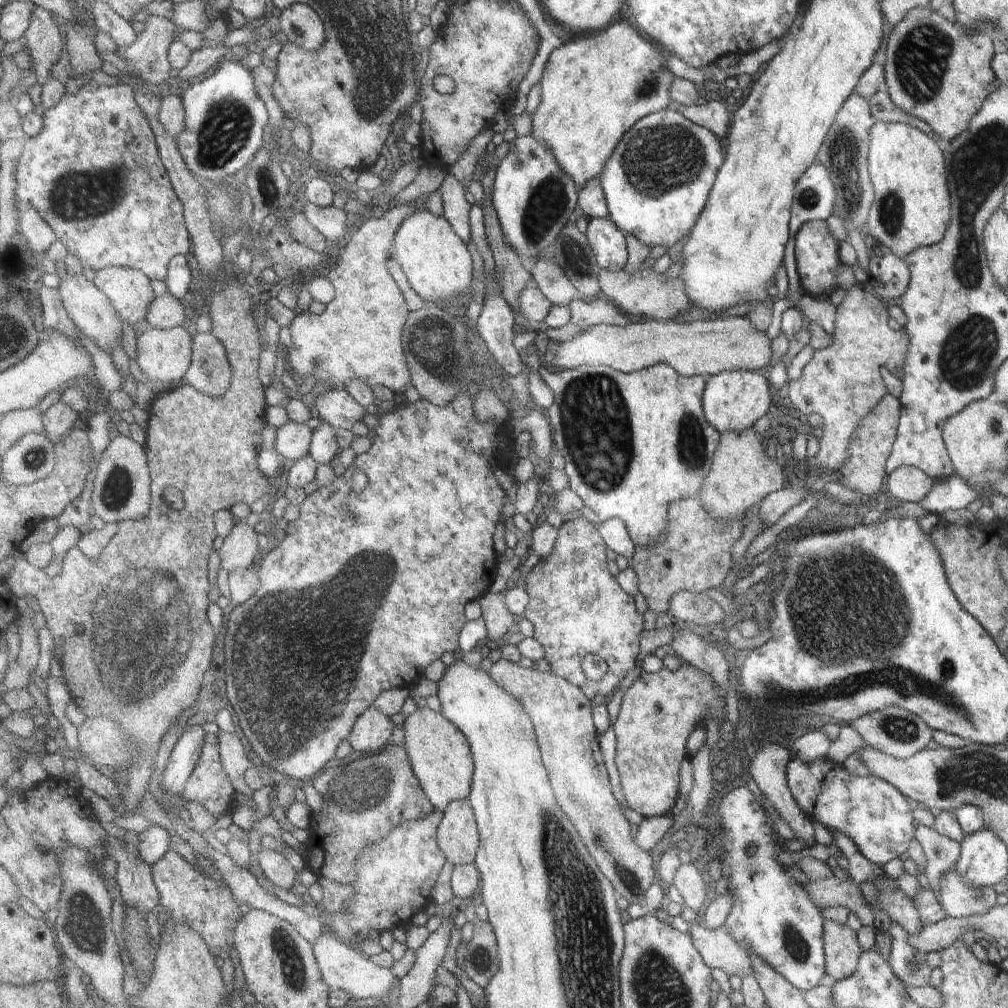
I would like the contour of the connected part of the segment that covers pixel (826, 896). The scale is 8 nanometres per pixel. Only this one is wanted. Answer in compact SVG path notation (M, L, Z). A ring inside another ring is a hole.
M831 876L809 881L808 885L802 887L818 910L839 905L855 914L861 925L871 927L874 920L872 910L857 885L849 876L845 880Z

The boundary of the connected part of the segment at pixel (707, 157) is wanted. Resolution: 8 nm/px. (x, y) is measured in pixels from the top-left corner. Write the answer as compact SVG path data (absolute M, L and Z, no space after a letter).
M663 109L641 119L609 159L604 174L599 176L606 194L610 219L625 233L631 234L648 248L652 246L675 246L696 227L703 212L713 184L715 174L724 164L721 146L714 134L697 126L678 111Z

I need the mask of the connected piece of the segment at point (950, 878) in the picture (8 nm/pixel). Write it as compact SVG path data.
M954 866L940 876L937 896L946 916L954 919L985 914L1001 902L998 889L968 887L965 880L959 879Z

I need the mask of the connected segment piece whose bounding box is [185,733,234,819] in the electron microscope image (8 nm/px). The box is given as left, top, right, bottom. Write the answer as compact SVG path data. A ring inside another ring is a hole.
M207 733L199 760L191 778L185 786L185 798L207 806L208 812L217 819L217 816L227 808L225 798L231 794L230 776L225 770L220 755L220 740L214 733ZM227 786L227 788L225 788Z

